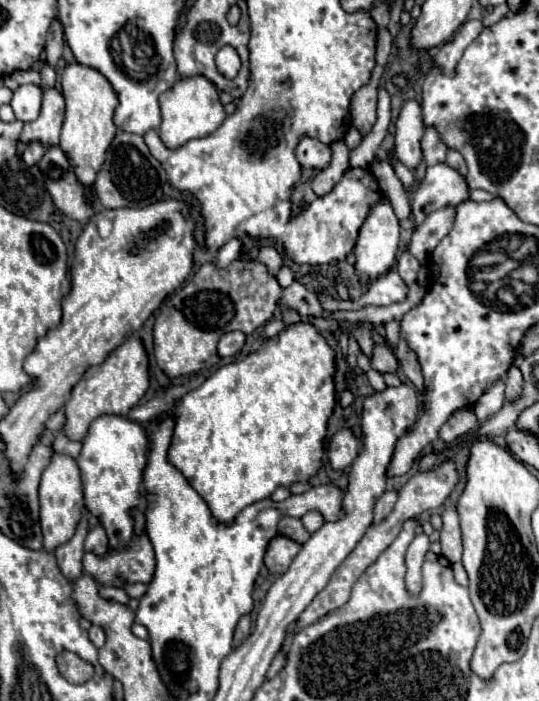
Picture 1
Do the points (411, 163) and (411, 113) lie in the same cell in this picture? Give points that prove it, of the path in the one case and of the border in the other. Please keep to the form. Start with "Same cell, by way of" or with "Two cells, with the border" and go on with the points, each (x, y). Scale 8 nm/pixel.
Same cell, by way of (402, 143)

